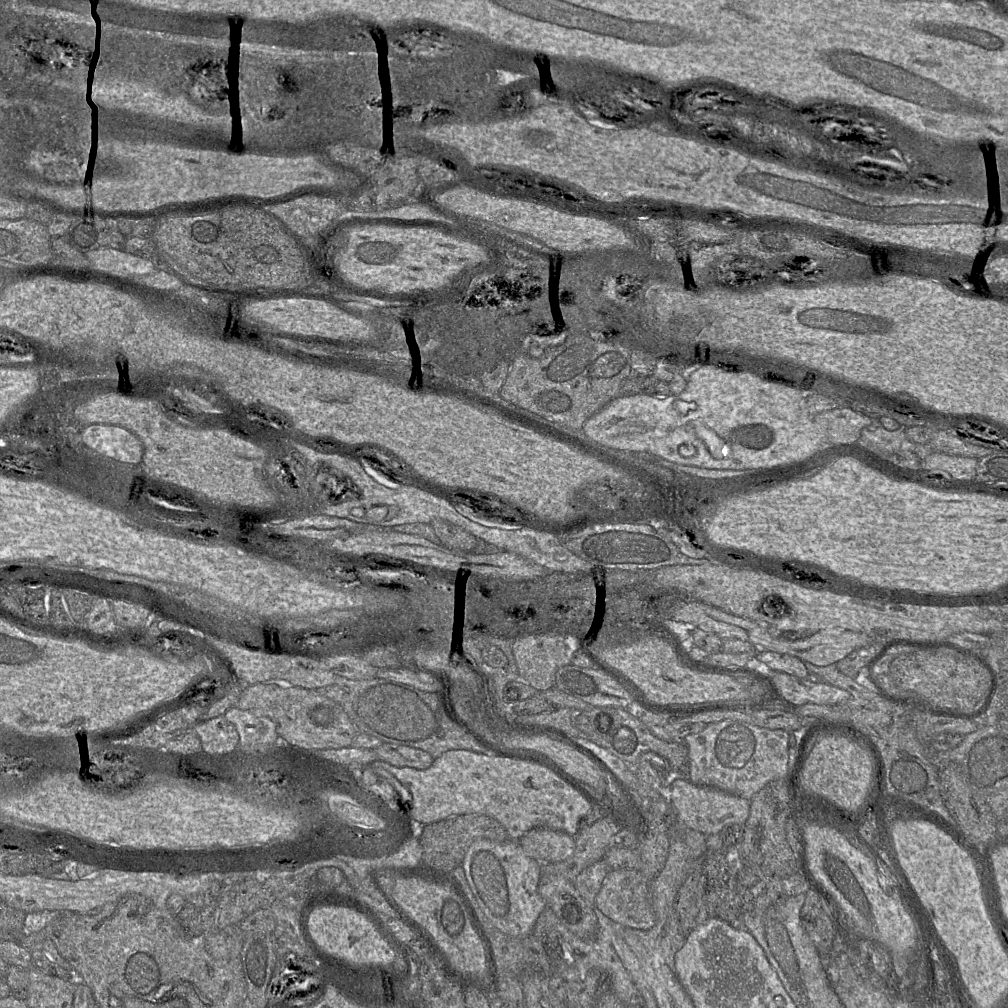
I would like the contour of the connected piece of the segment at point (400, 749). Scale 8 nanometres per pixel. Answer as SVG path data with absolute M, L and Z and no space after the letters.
M382 743L373 749L379 760L396 767L411 767L419 770L427 769L434 761L434 757L426 751L418 748Z

